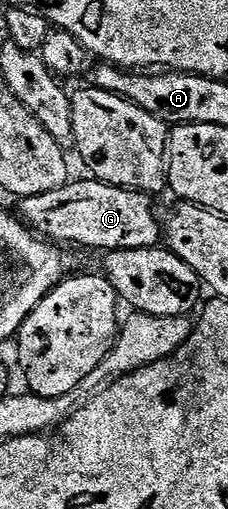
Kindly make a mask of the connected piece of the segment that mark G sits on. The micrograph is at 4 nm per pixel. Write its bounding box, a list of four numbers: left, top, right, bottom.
[17,177,164,253]

